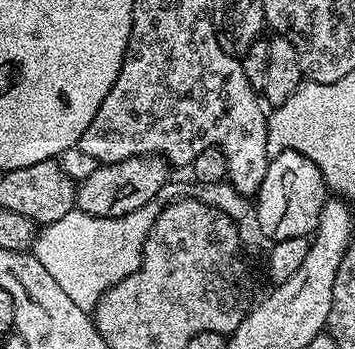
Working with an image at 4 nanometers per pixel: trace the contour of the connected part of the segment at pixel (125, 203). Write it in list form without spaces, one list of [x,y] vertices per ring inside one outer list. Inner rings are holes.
[[[140,155],[118,163],[102,163],[91,177],[77,183],[76,210],[91,217],[123,217],[158,198],[169,179],[171,164],[161,155]]]

